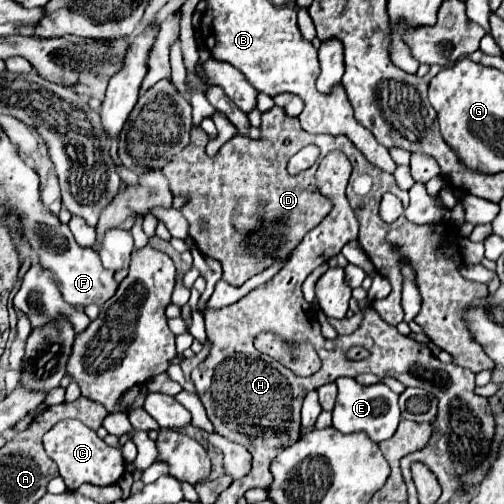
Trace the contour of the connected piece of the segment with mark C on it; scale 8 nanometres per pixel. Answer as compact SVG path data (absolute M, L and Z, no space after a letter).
M62 420L44 436L44 450L46 454L58 464L60 476L68 490L78 490L82 484L94 484L94 486L108 486L116 484L120 476L124 474L124 460L118 448L110 448L102 442L102 438L96 436L94 430L84 426L78 420Z

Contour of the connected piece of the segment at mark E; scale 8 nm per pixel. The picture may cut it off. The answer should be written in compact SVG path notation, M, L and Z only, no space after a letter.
M340 377L336 380L338 398L332 410L332 426L342 434L352 432L366 432L370 440L384 442L394 436L398 422L400 422L400 408L398 408L398 394L394 394L386 384L378 382L372 386L362 386L354 378Z

